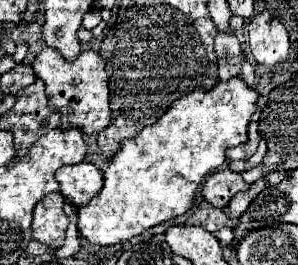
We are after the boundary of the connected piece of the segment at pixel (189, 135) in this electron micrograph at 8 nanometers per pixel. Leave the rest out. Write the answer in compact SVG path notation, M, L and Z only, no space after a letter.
M241 78L229 82L217 82L211 90L193 90L191 94L175 100L171 108L151 126L147 126L135 138L121 144L121 152L113 156L105 170L103 190L85 206L77 208L77 228L81 238L97 246L111 246L127 242L145 230L163 224L175 216L191 210L197 190L203 186L209 170L217 170L227 160L227 148L247 142L247 124L255 112L257 92L249 88Z

